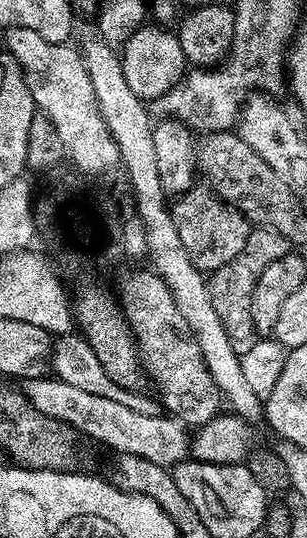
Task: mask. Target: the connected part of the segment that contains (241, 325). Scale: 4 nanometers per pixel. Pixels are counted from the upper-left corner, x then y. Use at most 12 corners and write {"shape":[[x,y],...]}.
{"shape":[[252,228],[207,277],[209,303],[237,347],[256,340],[251,296],[285,235]]}

